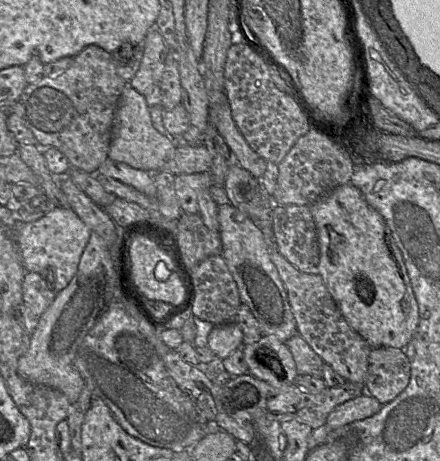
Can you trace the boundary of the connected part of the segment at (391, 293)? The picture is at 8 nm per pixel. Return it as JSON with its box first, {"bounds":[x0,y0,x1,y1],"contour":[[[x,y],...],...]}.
{"bounds":[308,183,418,349],"contour":[[[347,183],[308,205],[317,229],[319,244],[318,274],[348,325],[371,347],[405,349],[413,338],[418,322],[418,304],[400,249],[384,218],[365,200],[361,191]]]}

